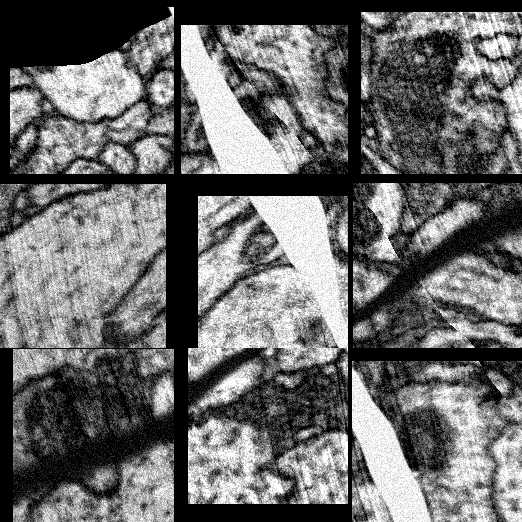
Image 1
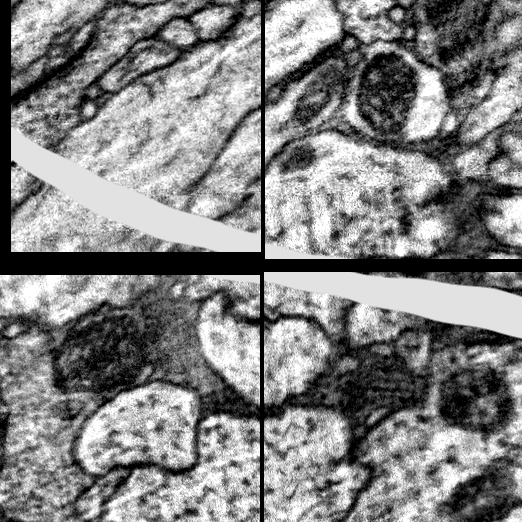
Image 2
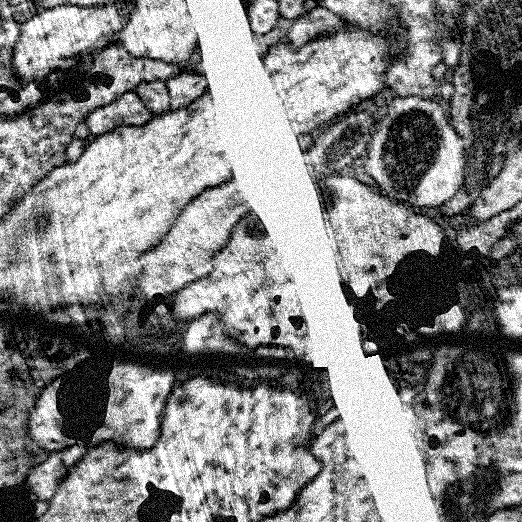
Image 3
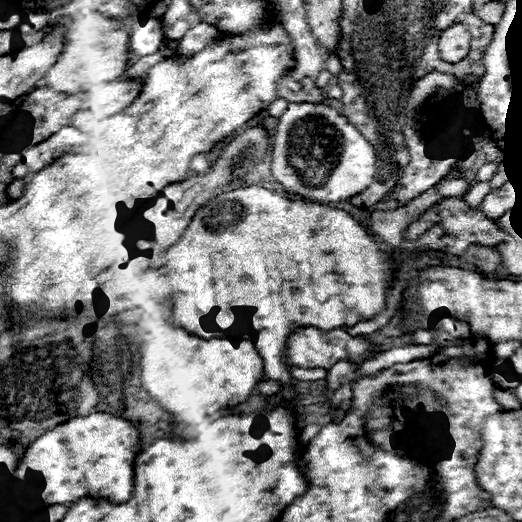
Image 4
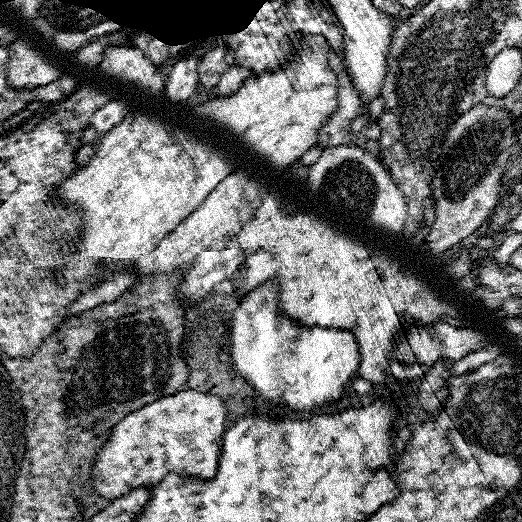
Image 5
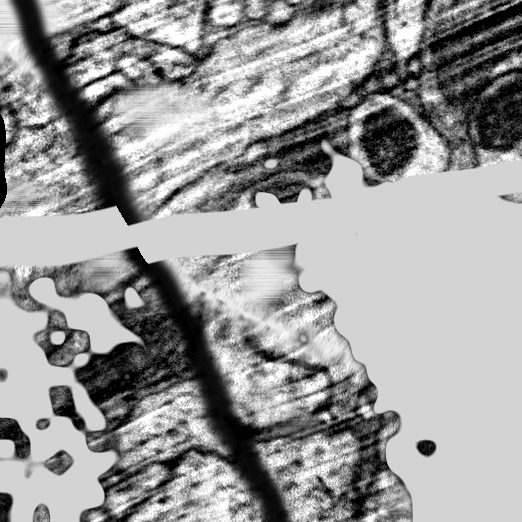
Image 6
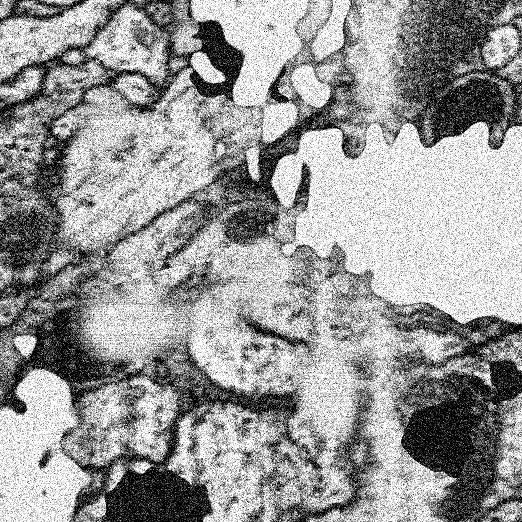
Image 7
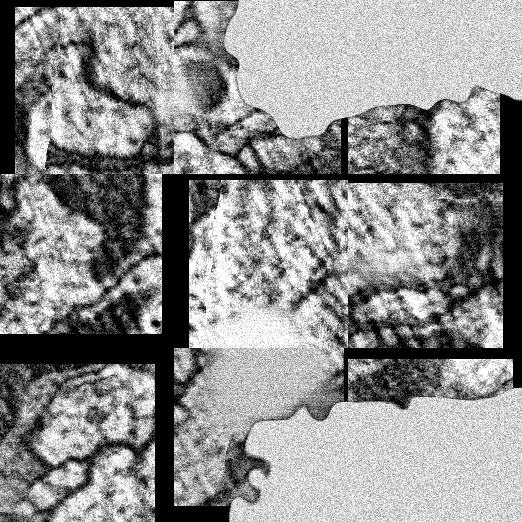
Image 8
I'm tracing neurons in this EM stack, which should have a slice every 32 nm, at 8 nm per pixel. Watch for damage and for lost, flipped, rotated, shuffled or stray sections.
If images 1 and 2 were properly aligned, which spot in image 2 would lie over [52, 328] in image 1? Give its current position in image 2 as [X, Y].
[126, 239]

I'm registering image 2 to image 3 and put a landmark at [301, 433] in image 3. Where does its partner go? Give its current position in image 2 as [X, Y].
[346, 443]

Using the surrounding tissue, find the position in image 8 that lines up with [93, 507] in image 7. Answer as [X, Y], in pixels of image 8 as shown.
[76, 499]

